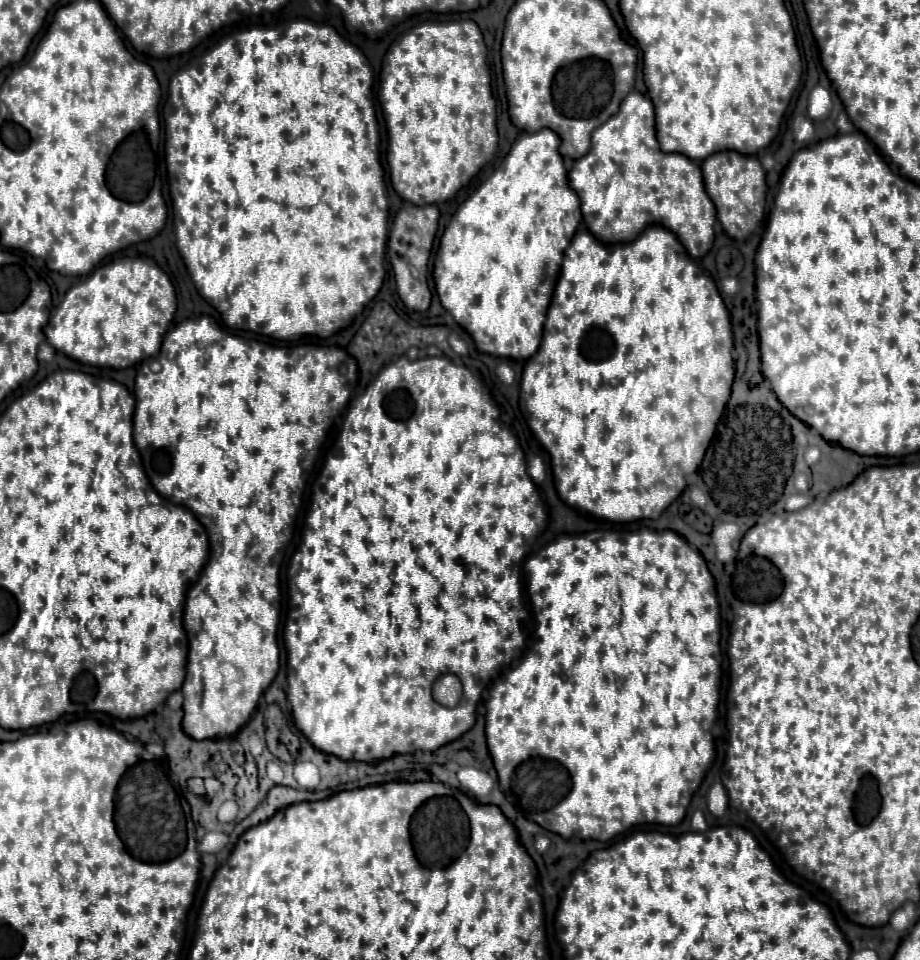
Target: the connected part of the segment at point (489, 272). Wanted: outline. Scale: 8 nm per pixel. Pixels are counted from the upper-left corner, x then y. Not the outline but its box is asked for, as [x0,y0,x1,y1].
[434,130,582,360]

